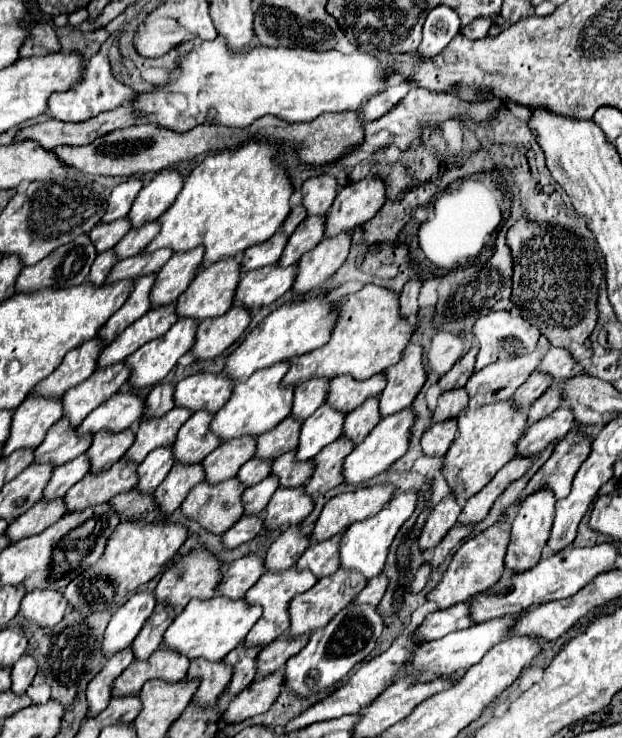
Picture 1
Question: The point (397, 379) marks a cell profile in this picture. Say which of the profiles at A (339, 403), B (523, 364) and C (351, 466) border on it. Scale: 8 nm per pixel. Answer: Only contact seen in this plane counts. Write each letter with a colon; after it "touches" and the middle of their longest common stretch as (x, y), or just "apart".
A: touches (384, 385)
B: apart
C: touches (395, 412)

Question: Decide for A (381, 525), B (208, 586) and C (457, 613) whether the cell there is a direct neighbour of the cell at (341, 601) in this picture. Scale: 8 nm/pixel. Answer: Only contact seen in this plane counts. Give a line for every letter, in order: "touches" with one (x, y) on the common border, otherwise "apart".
A: touches (354, 571)
B: apart
C: apart

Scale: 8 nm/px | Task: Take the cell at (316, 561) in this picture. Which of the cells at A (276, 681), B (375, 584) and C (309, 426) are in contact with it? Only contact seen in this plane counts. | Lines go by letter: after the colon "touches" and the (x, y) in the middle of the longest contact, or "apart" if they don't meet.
A: apart
B: apart
C: apart

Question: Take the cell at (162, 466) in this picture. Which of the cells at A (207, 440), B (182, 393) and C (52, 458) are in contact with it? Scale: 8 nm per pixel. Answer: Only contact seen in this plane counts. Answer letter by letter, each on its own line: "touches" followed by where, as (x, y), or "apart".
A: touches (172, 454)
B: apart
C: apart

